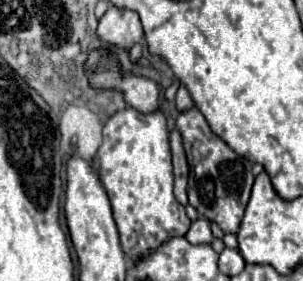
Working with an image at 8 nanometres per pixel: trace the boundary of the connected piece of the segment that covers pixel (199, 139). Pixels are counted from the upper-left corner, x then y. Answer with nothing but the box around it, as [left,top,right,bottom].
[176,107,254,233]

